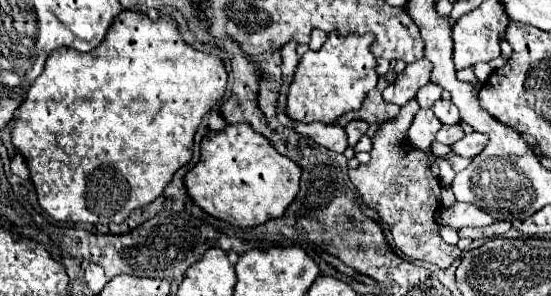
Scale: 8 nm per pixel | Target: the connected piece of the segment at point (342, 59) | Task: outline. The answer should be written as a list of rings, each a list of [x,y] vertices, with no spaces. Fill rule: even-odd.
[[[332,31],[320,51],[304,53],[290,83],[286,101],[288,117],[302,123],[336,123],[344,113],[360,109],[368,91],[378,83],[376,57],[372,55],[370,45],[372,35],[342,35],[340,31]]]

